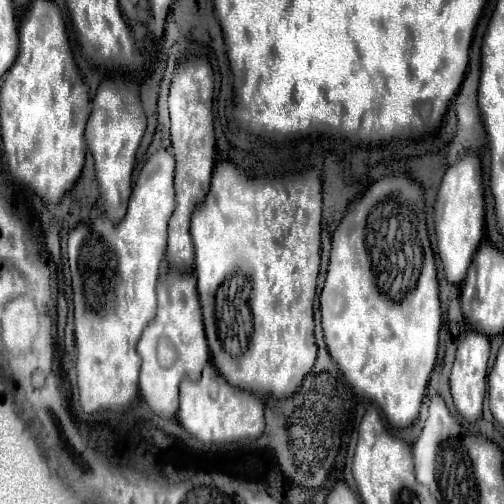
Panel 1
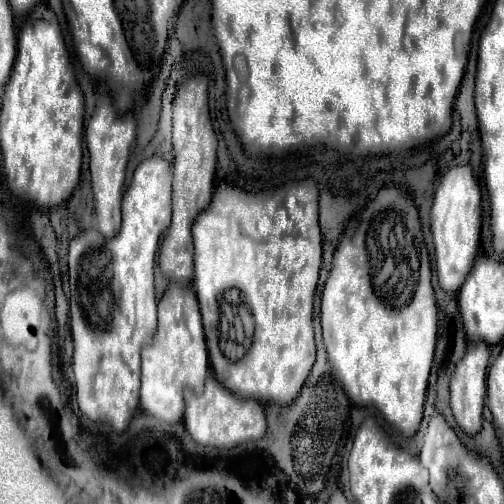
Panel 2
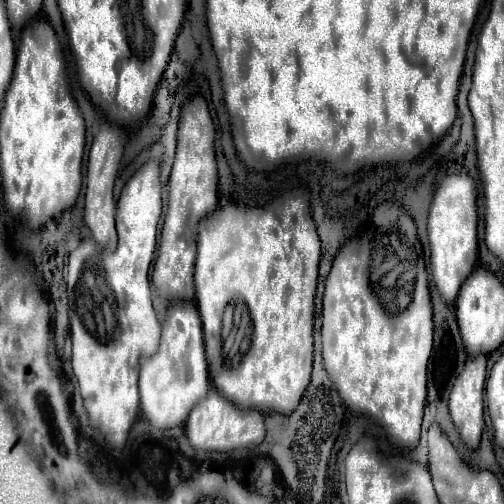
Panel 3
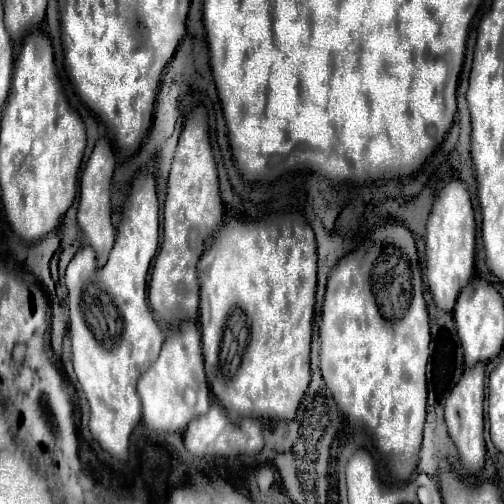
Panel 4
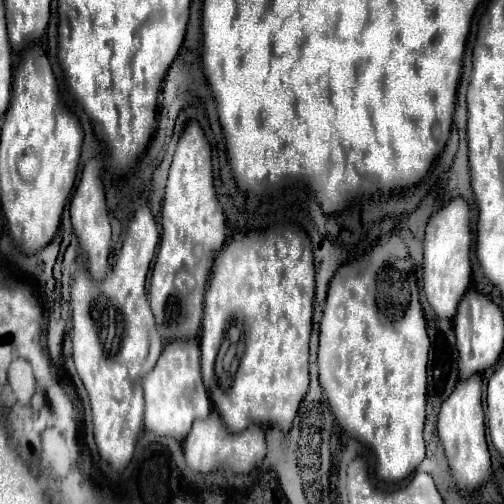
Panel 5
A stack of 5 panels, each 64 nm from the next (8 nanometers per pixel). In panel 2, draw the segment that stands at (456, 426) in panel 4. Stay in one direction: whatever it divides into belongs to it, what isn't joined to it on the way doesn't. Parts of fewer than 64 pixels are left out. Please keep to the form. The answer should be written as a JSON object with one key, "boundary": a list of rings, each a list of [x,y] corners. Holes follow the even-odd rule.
{"boundary":[[[484,340],[466,342],[466,352],[456,364],[450,382],[450,406],[458,426],[466,434],[476,434],[482,428],[482,408],[486,398],[486,366],[488,366],[488,344]]]}

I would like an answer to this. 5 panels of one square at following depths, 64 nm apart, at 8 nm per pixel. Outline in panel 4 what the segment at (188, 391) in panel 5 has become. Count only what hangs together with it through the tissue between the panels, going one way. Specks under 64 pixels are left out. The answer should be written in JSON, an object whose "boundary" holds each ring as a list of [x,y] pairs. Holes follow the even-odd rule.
{"boundary":[[[184,324],[184,328],[170,328],[160,356],[138,380],[138,394],[142,400],[142,420],[148,428],[162,432],[184,432],[194,416],[200,416],[210,406],[210,388],[204,374],[202,338],[198,324]]]}

